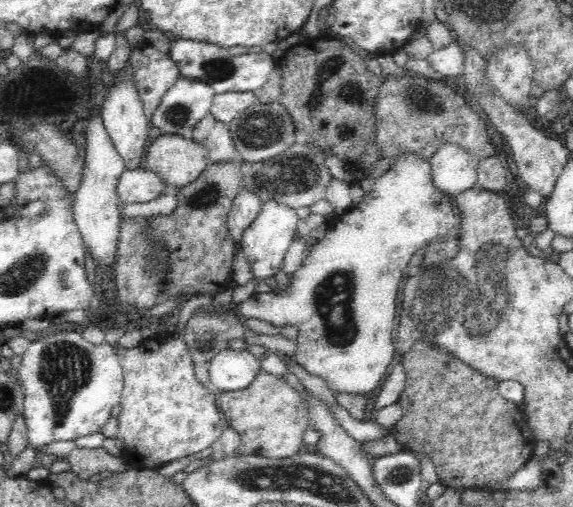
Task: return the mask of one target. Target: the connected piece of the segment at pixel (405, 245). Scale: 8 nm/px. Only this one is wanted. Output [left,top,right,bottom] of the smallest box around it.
[237,153,460,398]

